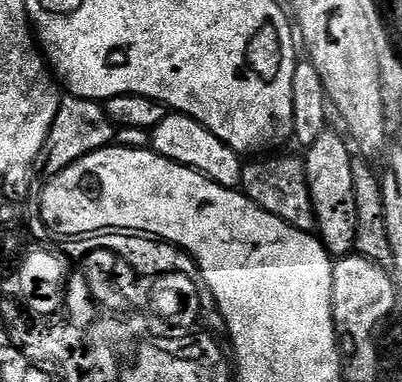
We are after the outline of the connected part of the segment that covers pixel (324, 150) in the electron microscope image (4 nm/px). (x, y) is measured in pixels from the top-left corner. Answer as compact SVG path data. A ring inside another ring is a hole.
M328 130L320 134L320 138L316 138L316 142L312 142L312 146L304 152L308 190L312 194L314 207L316 235L334 258L351 255L356 242L356 194L352 194L354 156L347 137L342 136L337 136L334 130Z

